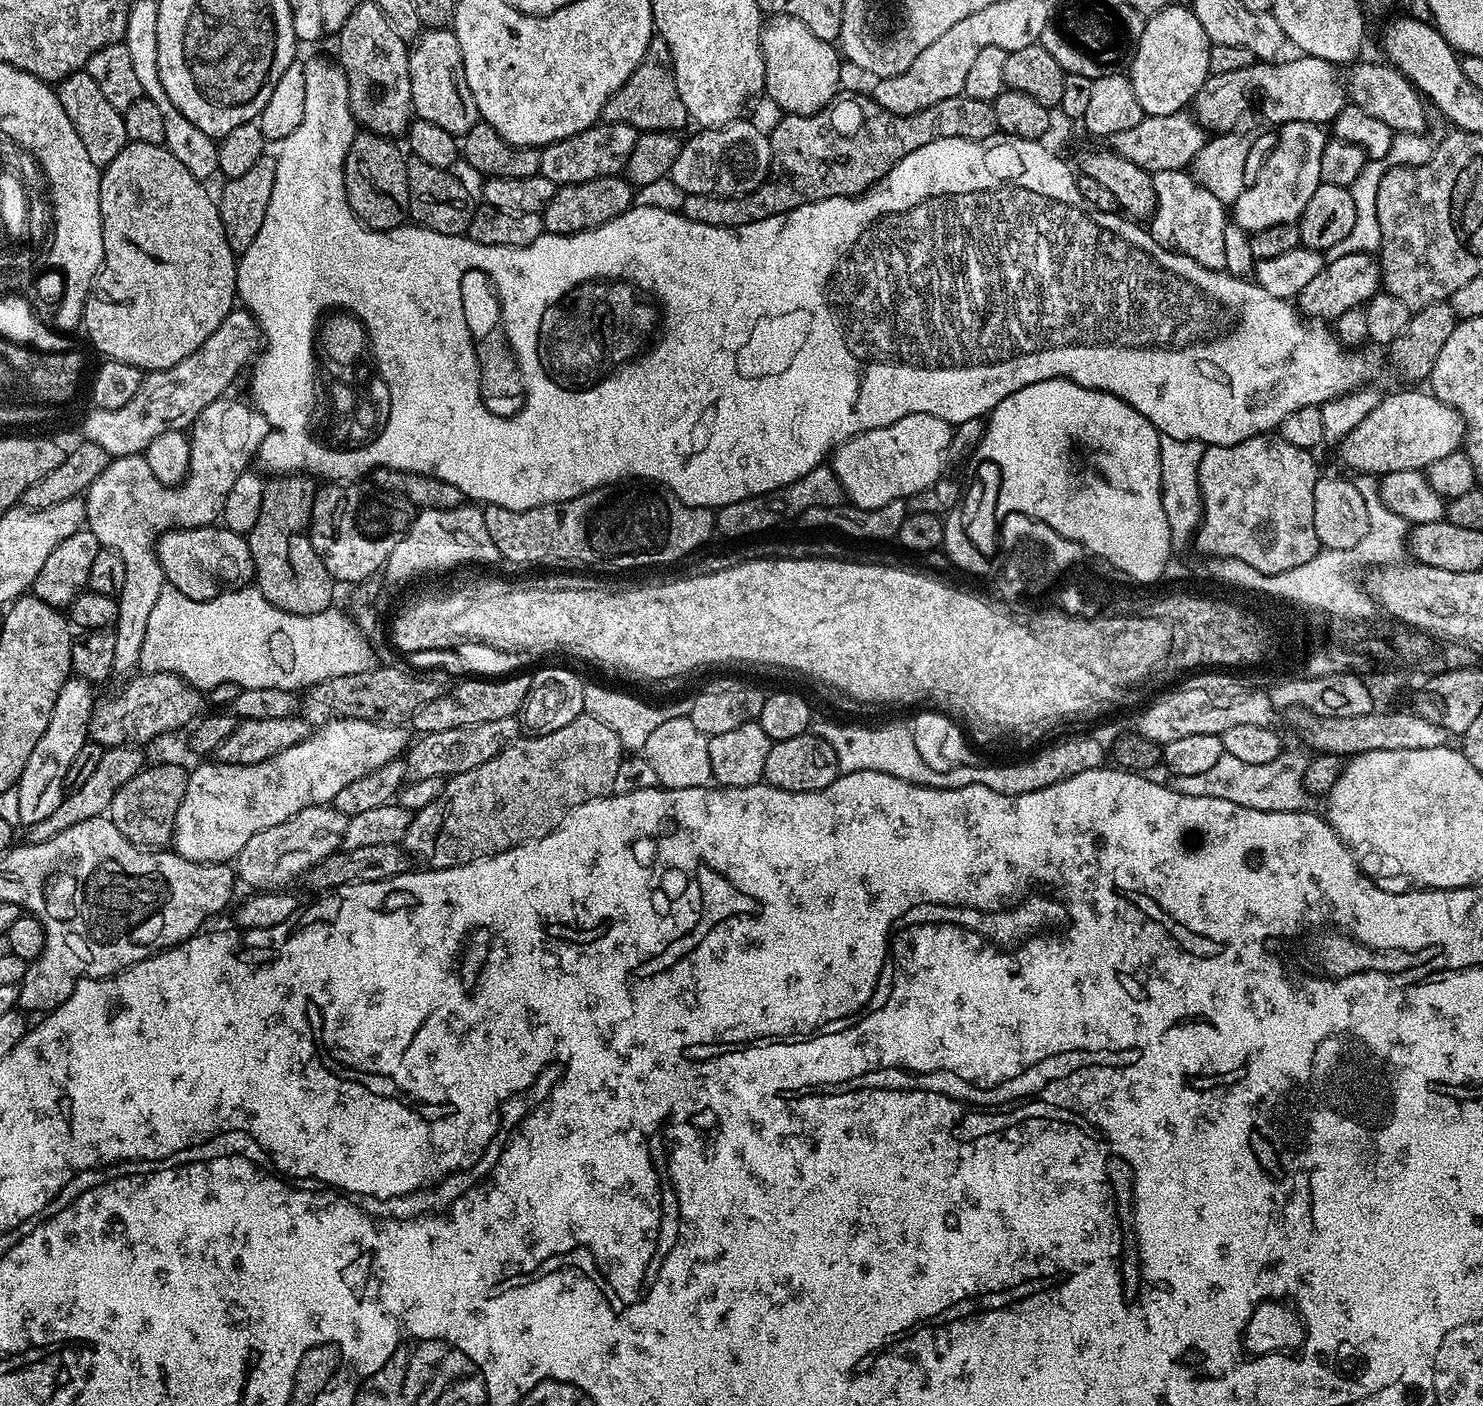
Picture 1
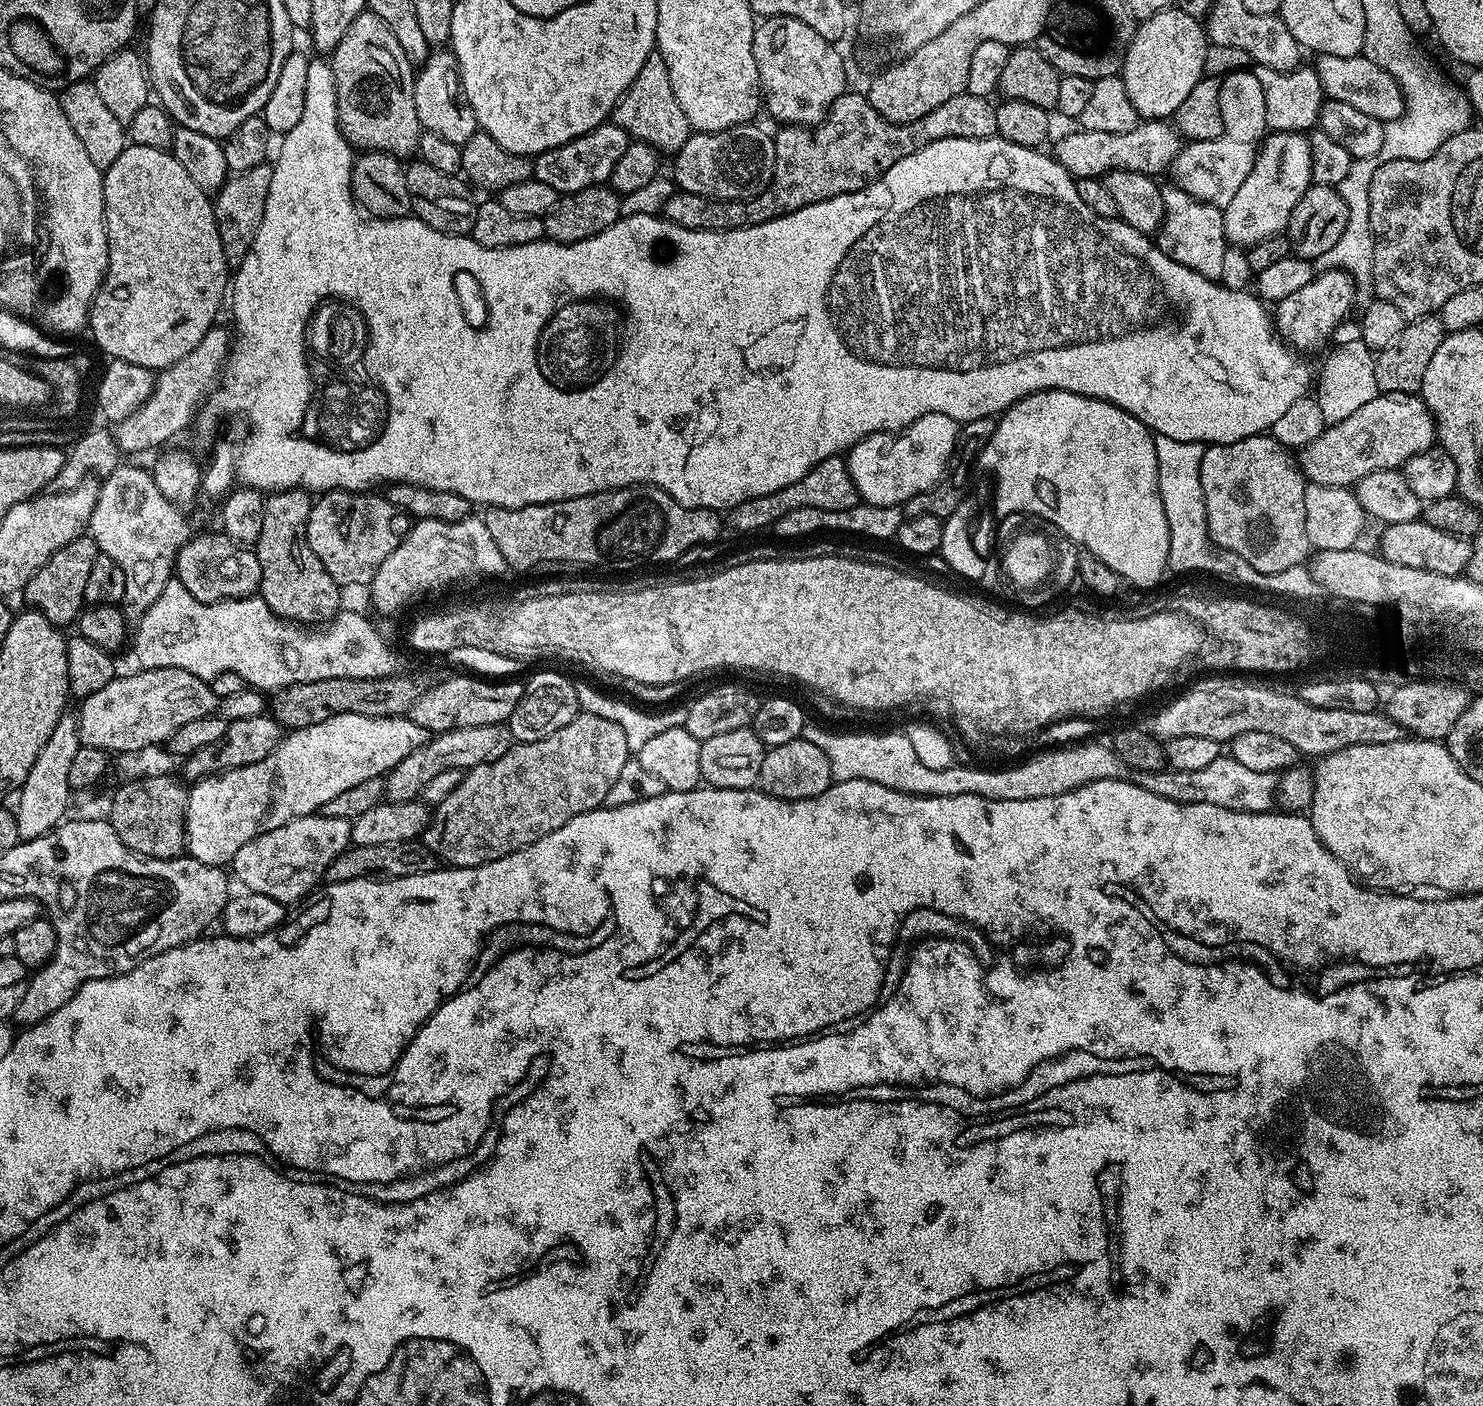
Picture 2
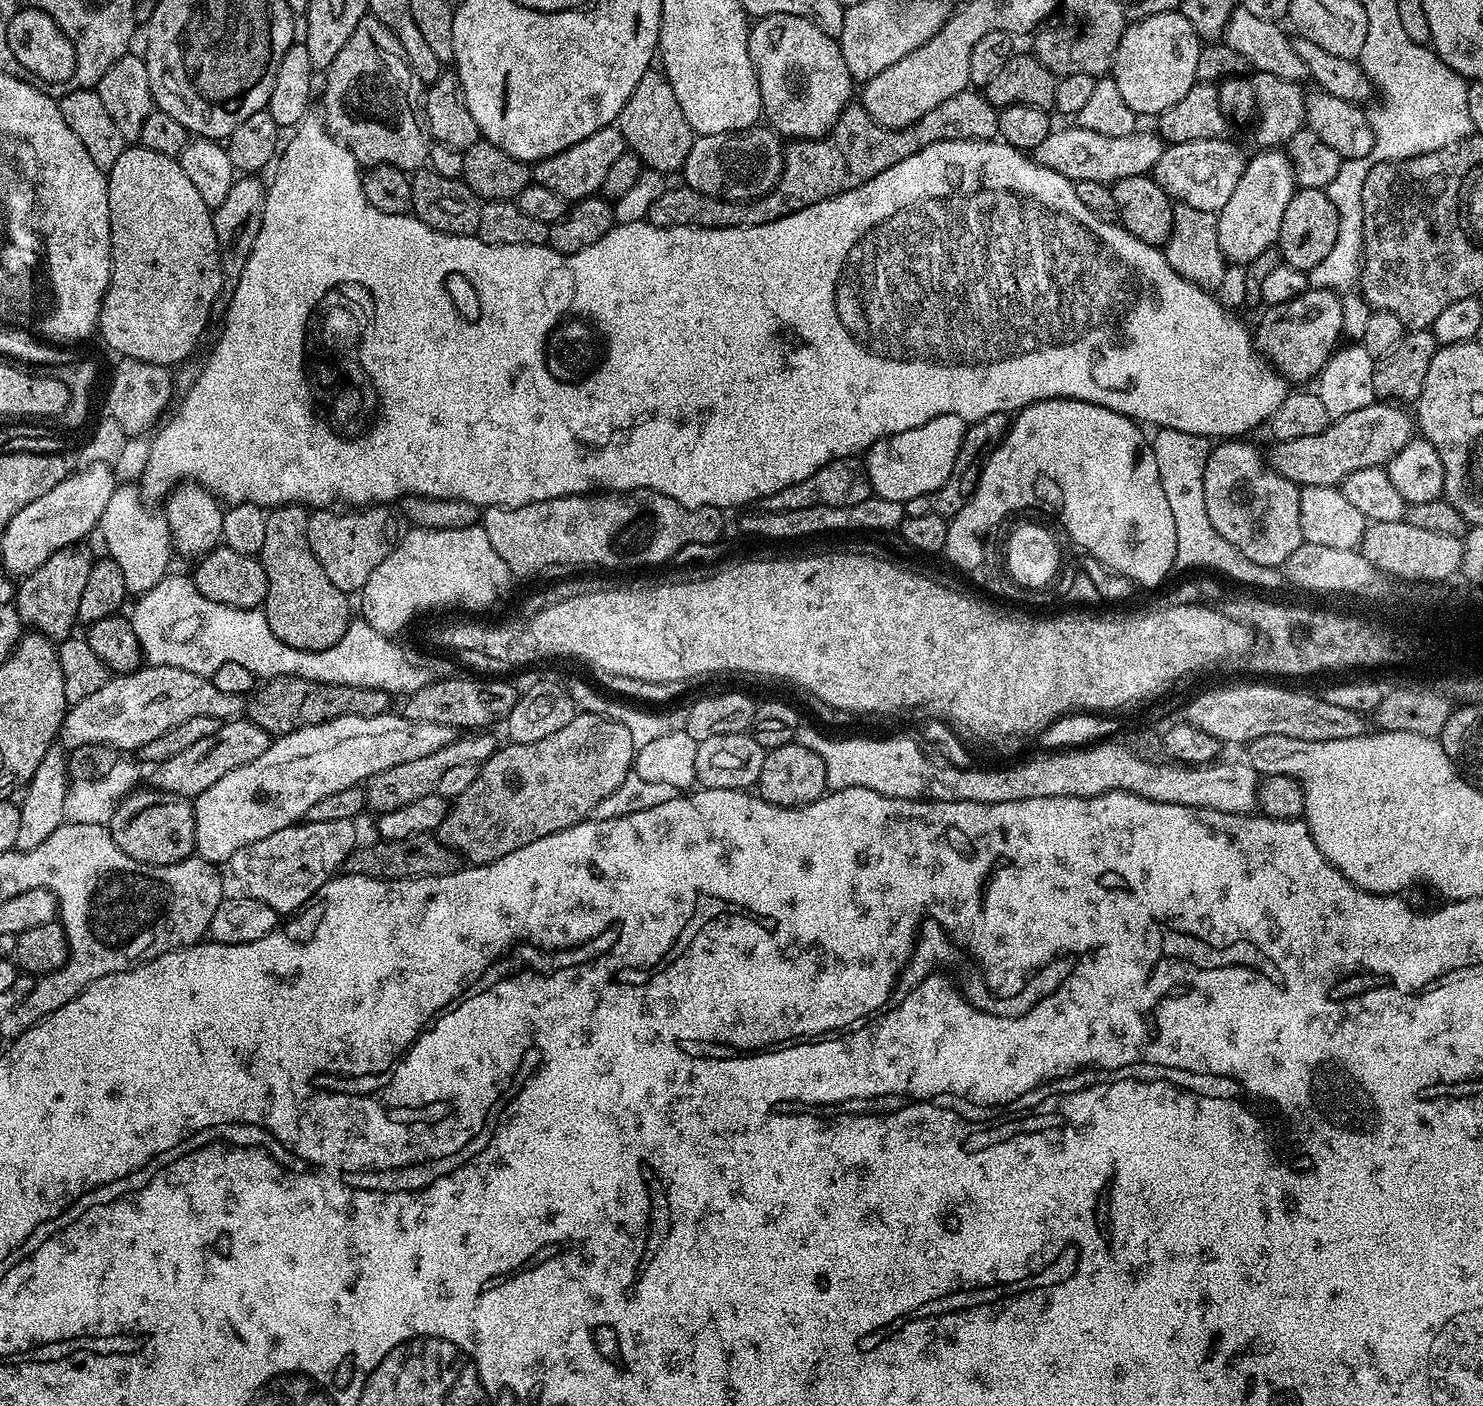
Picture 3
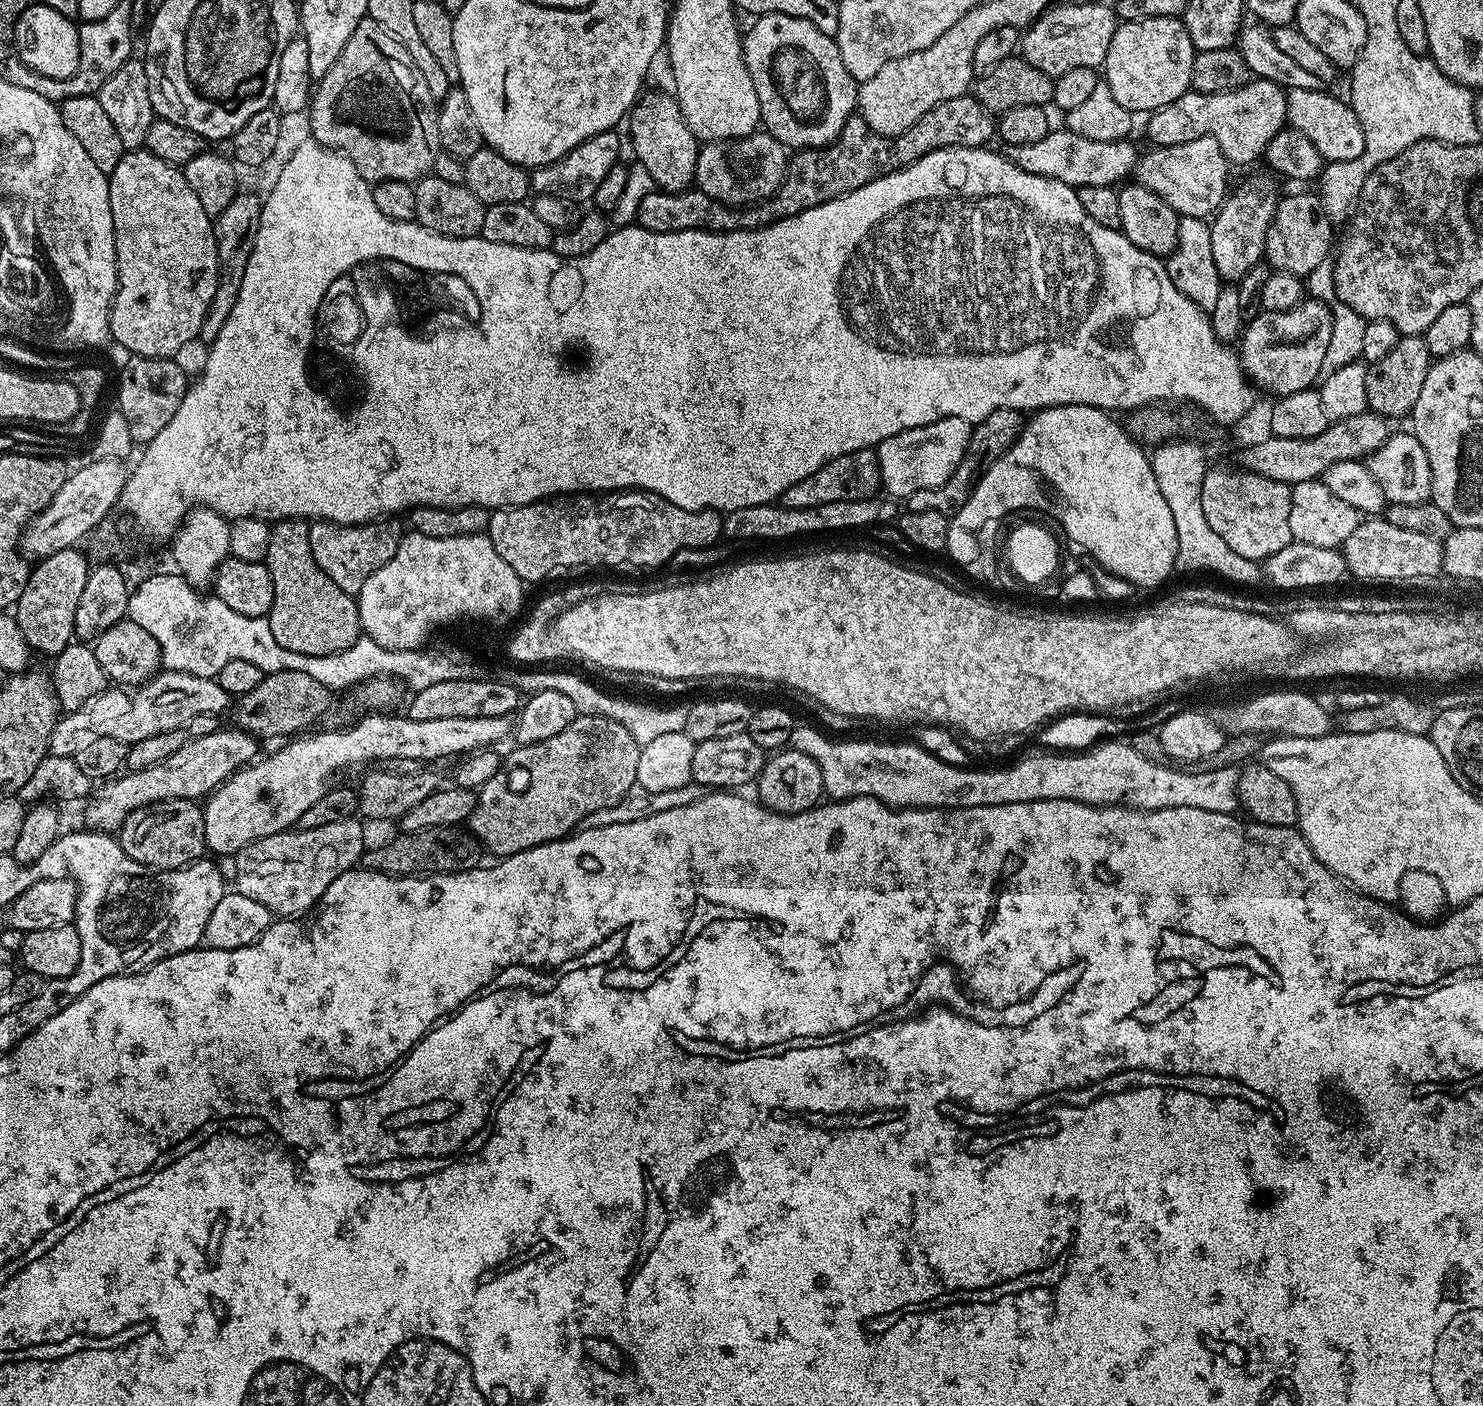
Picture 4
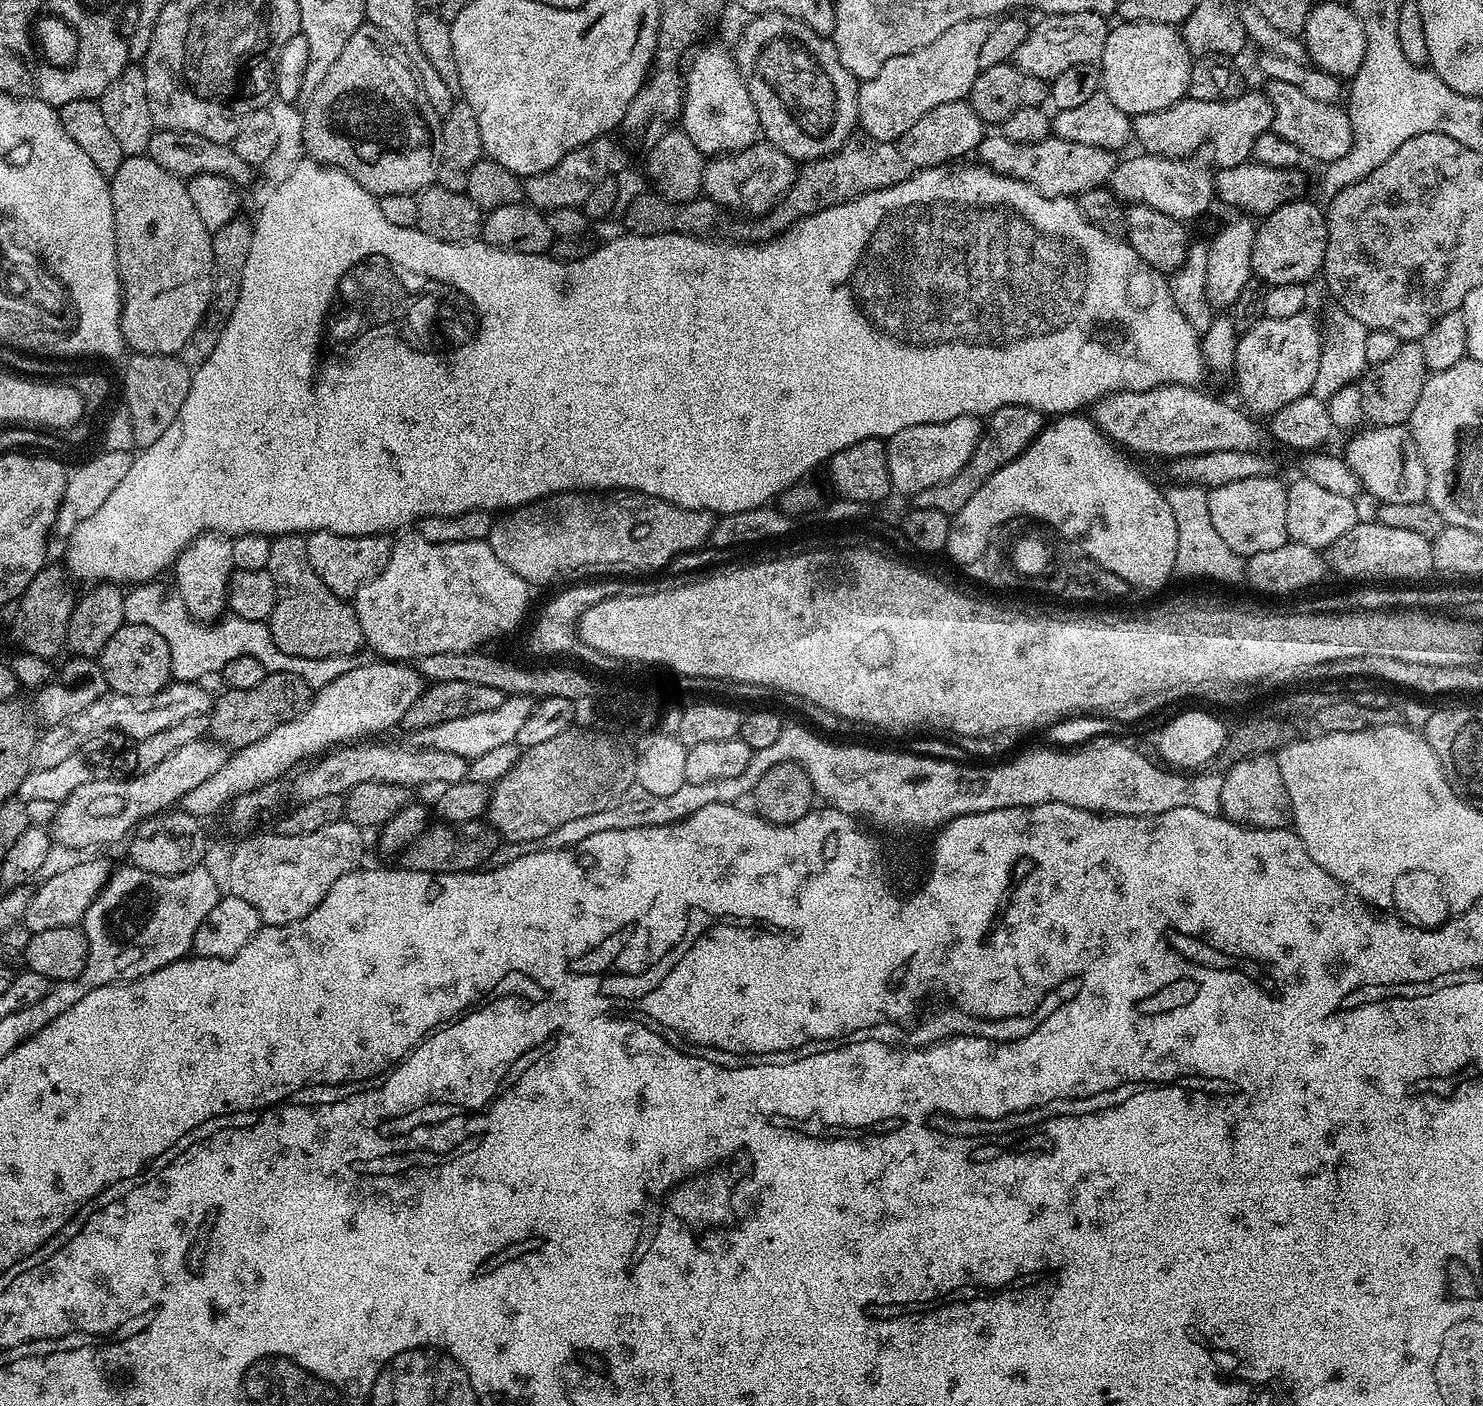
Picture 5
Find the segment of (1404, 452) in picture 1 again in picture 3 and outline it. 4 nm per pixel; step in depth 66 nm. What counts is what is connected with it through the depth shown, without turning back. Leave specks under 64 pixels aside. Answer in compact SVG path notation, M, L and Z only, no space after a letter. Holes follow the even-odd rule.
M1374 402L1370 406L1362 406L1362 410L1350 410L1350 414L1335 417L1322 430L1322 434L1310 434L1307 438L1290 438L1273 443L1270 463L1272 469L1290 482L1294 482L1300 488L1306 486L1340 486L1344 479L1354 470L1366 470L1367 468L1379 468L1387 465L1394 459L1398 450L1406 446L1414 439L1414 420L1411 415L1403 412L1403 407L1392 402Z

